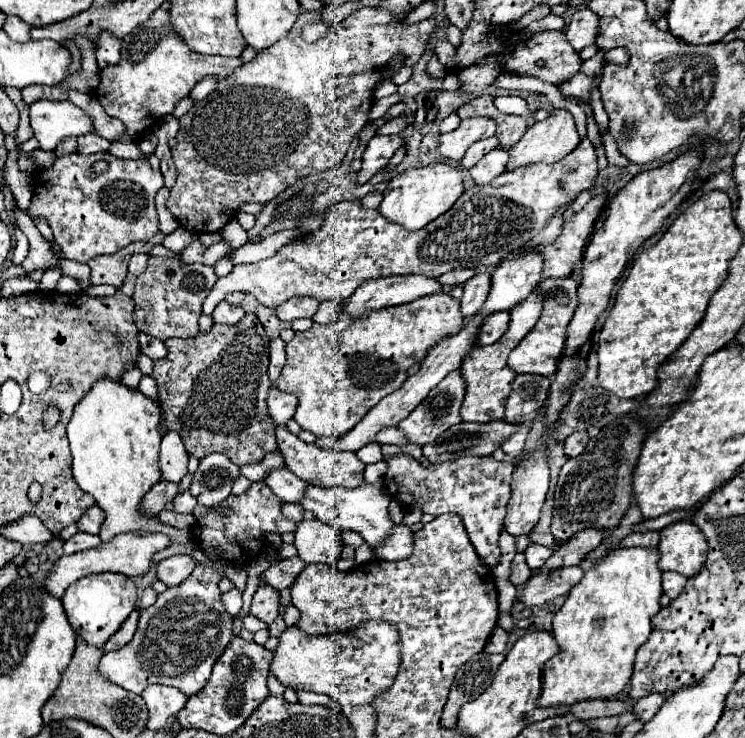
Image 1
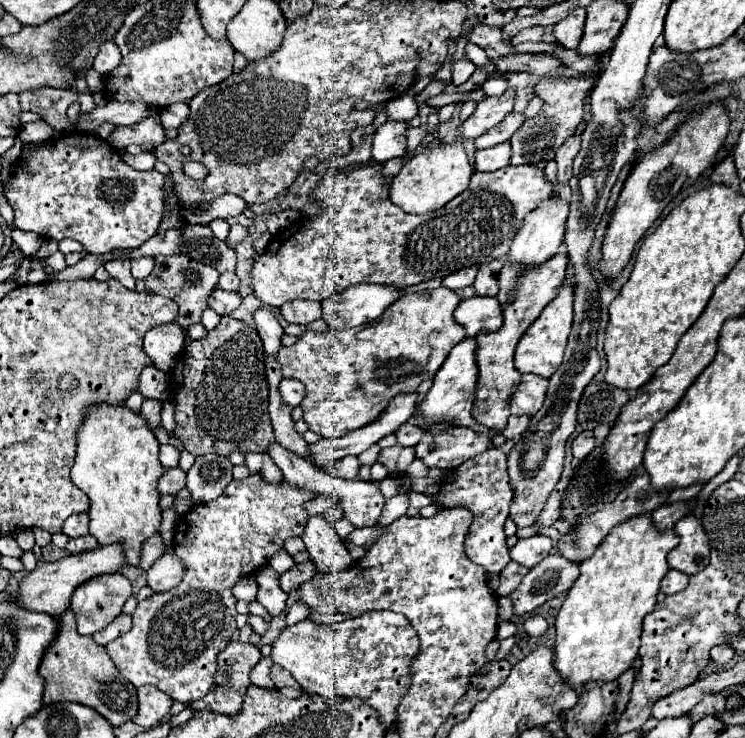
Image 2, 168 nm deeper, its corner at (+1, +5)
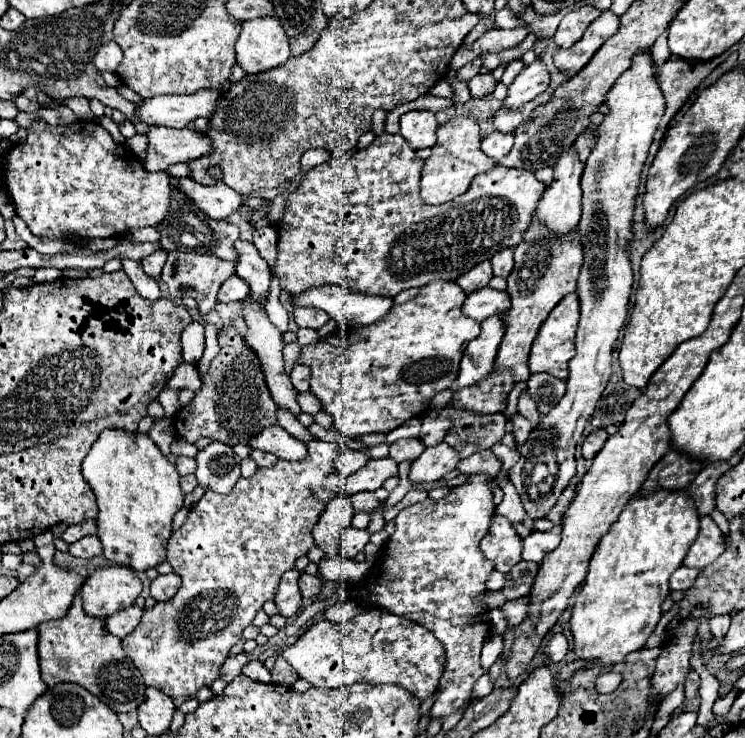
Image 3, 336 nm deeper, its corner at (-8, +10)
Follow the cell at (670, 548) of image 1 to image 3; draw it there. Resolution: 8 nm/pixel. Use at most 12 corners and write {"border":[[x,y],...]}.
{"border":[[709,516],[683,564],[703,570],[725,552],[725,536]]}

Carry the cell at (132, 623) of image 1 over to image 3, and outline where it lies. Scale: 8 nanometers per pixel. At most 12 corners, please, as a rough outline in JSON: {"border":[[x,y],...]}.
{"border":[[129,606],[107,618],[107,632],[125,638],[139,624],[143,608]]}

